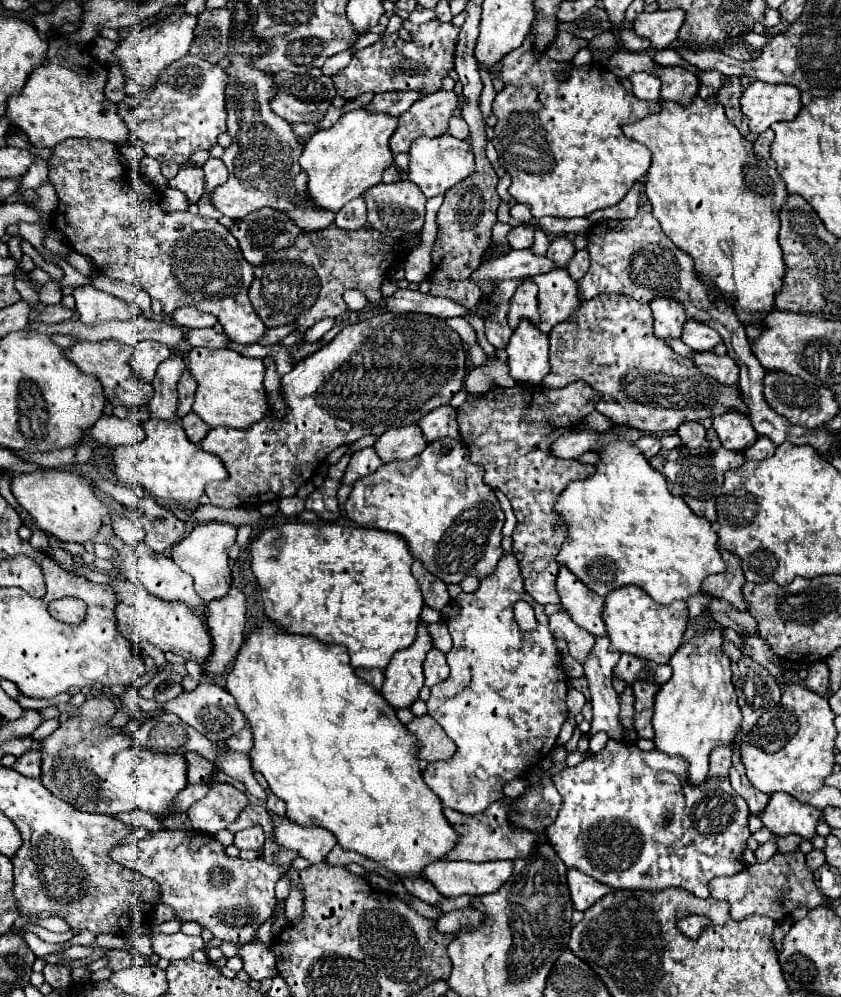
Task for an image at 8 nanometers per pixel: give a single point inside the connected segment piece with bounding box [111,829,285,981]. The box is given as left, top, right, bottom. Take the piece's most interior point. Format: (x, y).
(232, 897)

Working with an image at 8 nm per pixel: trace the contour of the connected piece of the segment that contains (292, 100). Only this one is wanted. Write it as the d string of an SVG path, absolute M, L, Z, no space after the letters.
M281 71L273 77L273 87L275 87L275 95L269 101L273 113L277 113L279 117L287 119L289 123L295 121L305 121L305 123L317 123L321 121L321 117L325 115L327 107L331 105L331 99L335 97L335 87L331 77L313 77L309 73L291 73L291 71Z

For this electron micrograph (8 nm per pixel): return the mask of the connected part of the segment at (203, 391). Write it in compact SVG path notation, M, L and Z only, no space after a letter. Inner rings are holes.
M195 347L187 355L187 367L199 383L195 391L193 411L209 427L223 425L233 429L249 429L253 423L265 419L265 415L269 413L269 401L263 387L265 373L263 359L243 357L233 349Z

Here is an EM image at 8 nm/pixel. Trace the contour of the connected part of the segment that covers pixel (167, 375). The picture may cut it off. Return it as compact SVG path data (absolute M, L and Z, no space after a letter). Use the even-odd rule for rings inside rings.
M169 357L165 359L155 373L153 387L155 395L149 401L149 413L155 419L163 419L169 423L177 423L177 407L179 407L179 395L177 395L177 381L181 377L181 371L185 369L185 363L181 357Z

